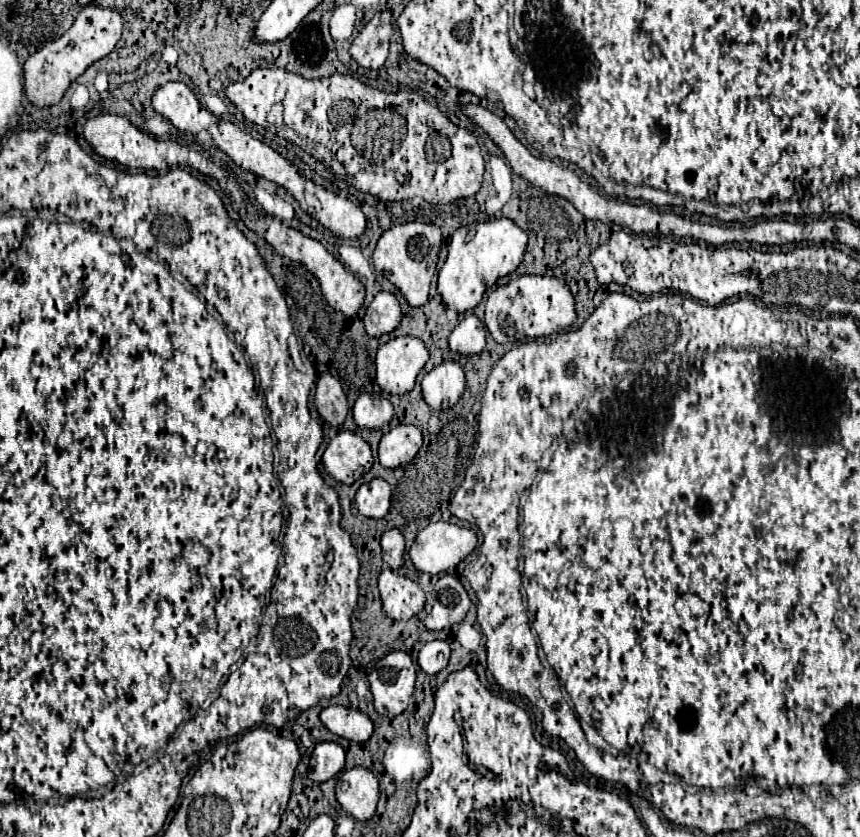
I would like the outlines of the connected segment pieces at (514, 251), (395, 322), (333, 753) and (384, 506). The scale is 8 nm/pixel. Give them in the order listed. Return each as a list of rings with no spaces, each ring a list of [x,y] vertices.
[[[491,217],[485,221],[475,221],[471,225],[459,227],[451,237],[447,261],[439,271],[437,289],[443,297],[443,303],[455,309],[457,313],[475,309],[481,303],[487,287],[495,285],[501,277],[517,269],[517,265],[523,261],[525,249],[525,231],[507,217]]]
[[[381,291],[375,295],[375,299],[371,301],[369,305],[371,311],[375,311],[379,315],[379,323],[373,323],[369,319],[369,315],[365,317],[365,329],[371,337],[381,337],[385,333],[391,333],[399,327],[401,323],[401,307],[399,307],[399,301],[393,293],[387,293],[387,291]]]
[[[319,743],[309,761],[309,779],[315,783],[325,783],[345,767],[345,751],[339,743]]]
[[[373,479],[357,489],[355,505],[361,515],[381,519],[387,515],[391,505],[391,487],[385,479]]]

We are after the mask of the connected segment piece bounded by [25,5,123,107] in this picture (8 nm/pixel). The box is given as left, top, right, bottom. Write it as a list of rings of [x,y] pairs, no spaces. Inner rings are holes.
[[[87,5],[79,11],[71,29],[57,37],[55,41],[47,43],[35,55],[25,61],[25,95],[37,107],[51,107],[61,101],[69,85],[95,61],[107,57],[117,41],[121,39],[123,31],[123,17],[113,7],[101,5]]]

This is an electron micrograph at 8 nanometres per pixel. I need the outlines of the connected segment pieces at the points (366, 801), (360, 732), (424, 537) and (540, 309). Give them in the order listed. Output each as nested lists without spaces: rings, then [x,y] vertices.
[[[365,767],[343,771],[337,783],[337,801],[343,811],[357,821],[369,821],[375,815],[379,801],[379,783],[373,771]]]
[[[329,705],[321,711],[321,723],[335,735],[355,743],[365,743],[373,735],[371,719],[359,709]]]
[[[437,521],[417,533],[409,557],[417,571],[445,573],[455,569],[477,547],[477,535],[471,529]]]
[[[521,275],[489,293],[485,303],[485,325],[497,343],[515,343],[551,335],[575,321],[575,299],[565,281],[541,275]]]

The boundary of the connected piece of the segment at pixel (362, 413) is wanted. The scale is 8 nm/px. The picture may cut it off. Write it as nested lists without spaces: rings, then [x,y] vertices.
[[[361,393],[353,405],[353,417],[359,427],[381,429],[393,417],[393,405],[385,395]]]

